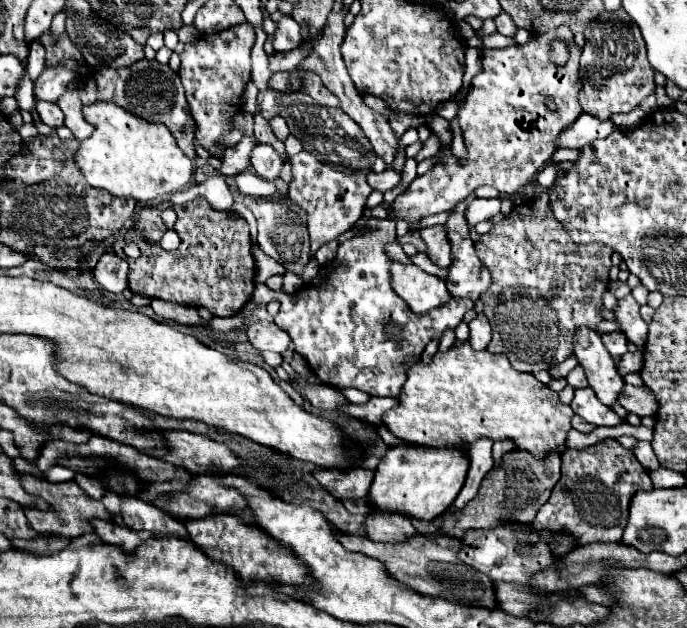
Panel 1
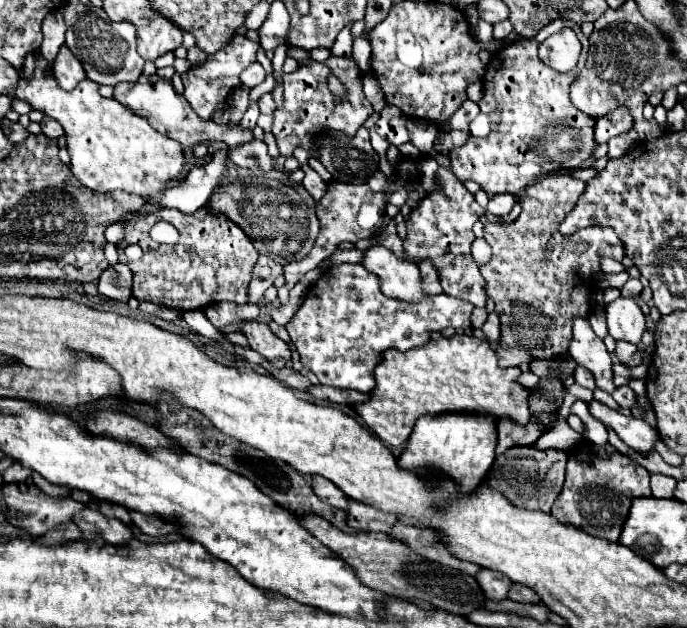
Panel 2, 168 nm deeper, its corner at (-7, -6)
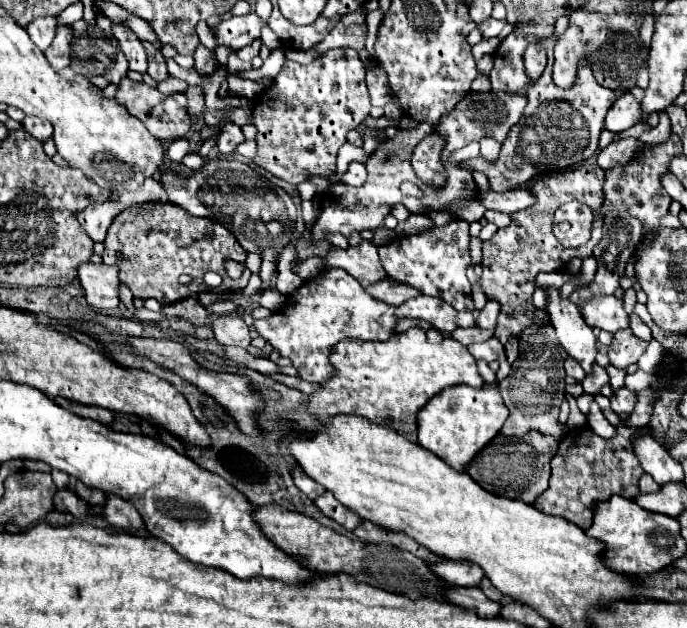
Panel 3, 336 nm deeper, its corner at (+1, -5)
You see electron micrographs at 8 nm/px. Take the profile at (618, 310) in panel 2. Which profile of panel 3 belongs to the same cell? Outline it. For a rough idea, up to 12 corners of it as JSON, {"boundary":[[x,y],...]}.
{"boundary":[[591,297],[581,315],[591,327],[615,333],[629,327],[623,301]]}

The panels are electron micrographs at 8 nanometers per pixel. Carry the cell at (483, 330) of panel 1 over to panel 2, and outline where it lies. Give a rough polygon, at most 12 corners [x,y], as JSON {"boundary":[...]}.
{"boundary":[[489,314],[481,330],[489,342],[499,340],[499,318]]}

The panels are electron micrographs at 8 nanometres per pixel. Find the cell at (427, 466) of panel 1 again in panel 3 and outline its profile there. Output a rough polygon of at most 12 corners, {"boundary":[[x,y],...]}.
{"boundary":[[497,383],[453,385],[417,415],[419,443],[463,471],[509,411]]}

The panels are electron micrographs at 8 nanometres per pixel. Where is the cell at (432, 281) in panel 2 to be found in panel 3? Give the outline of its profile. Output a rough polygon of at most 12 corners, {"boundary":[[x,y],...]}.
{"boundary":[[389,279],[371,285],[371,297],[401,305],[419,295],[417,289]]}

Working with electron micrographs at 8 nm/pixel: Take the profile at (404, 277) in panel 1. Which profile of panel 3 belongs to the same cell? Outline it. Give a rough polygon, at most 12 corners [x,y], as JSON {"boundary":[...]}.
{"boundary":[[331,247],[325,267],[345,269],[363,287],[385,277],[377,247]]}

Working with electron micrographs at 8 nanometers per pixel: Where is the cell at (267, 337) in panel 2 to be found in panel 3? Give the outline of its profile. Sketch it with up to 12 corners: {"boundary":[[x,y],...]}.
{"boundary":[[241,315],[211,321],[221,345],[251,347],[249,327]]}

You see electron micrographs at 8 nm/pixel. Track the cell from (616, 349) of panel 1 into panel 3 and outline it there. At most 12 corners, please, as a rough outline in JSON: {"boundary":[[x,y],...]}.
{"boundary":[[619,329],[607,355],[611,365],[627,369],[639,361],[647,341]]}

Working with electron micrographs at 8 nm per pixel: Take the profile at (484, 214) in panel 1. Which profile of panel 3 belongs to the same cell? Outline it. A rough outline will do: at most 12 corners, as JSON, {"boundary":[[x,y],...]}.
{"boundary":[[529,189],[489,191],[481,199],[487,209],[515,213],[535,203]]}

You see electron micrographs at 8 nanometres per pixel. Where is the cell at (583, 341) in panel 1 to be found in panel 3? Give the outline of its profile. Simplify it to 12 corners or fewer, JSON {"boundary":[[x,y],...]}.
{"boundary":[[547,285],[543,309],[559,343],[589,373],[597,339],[569,297]]}

